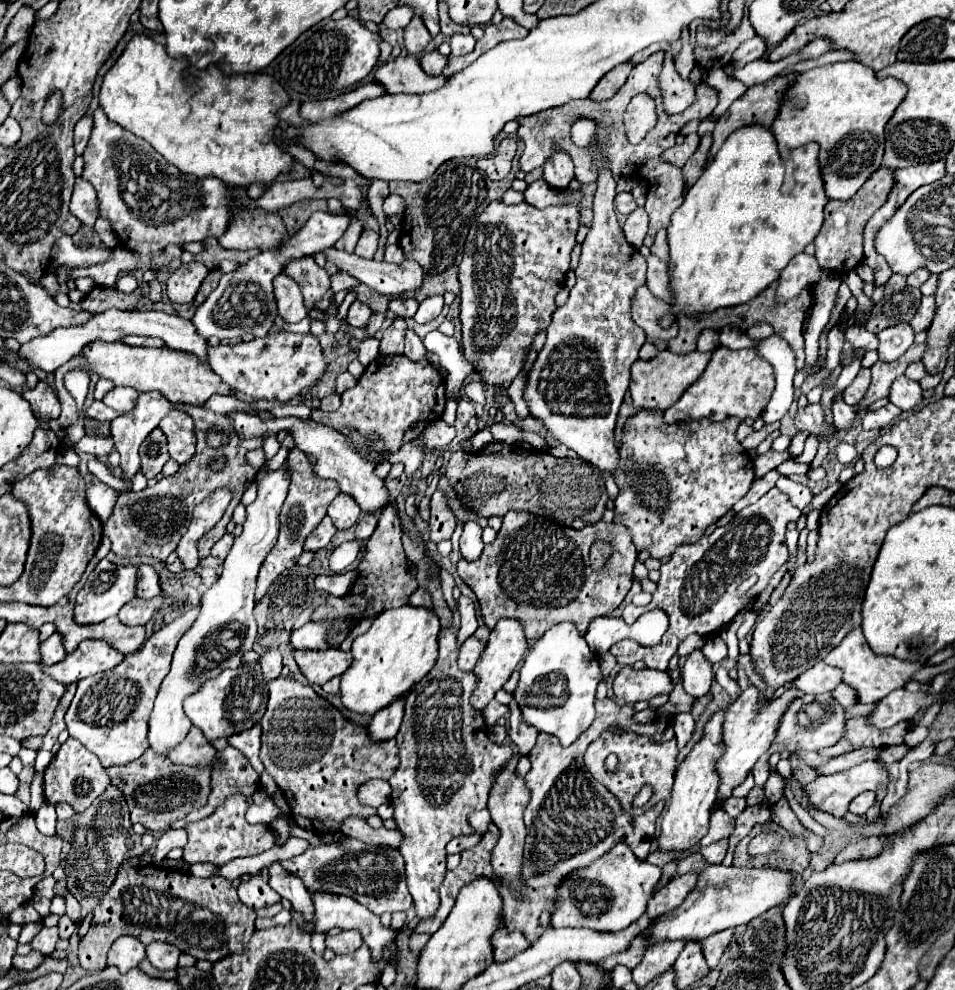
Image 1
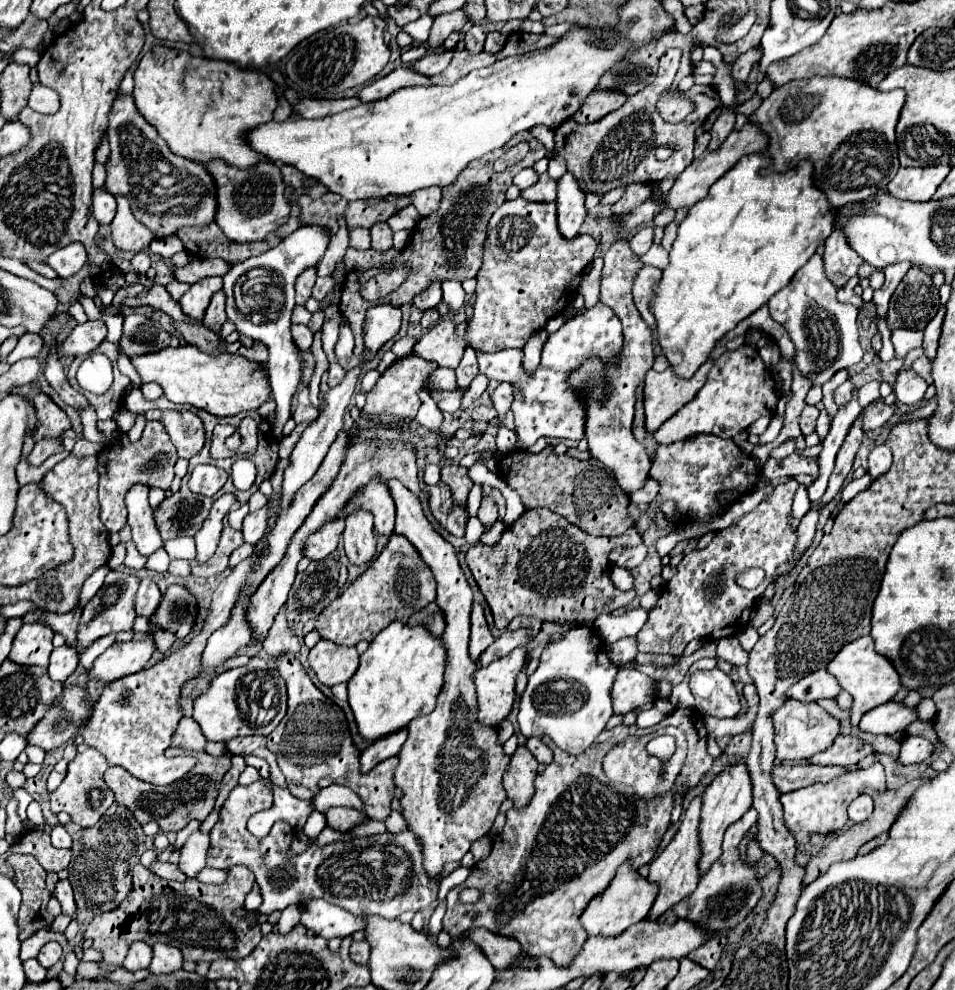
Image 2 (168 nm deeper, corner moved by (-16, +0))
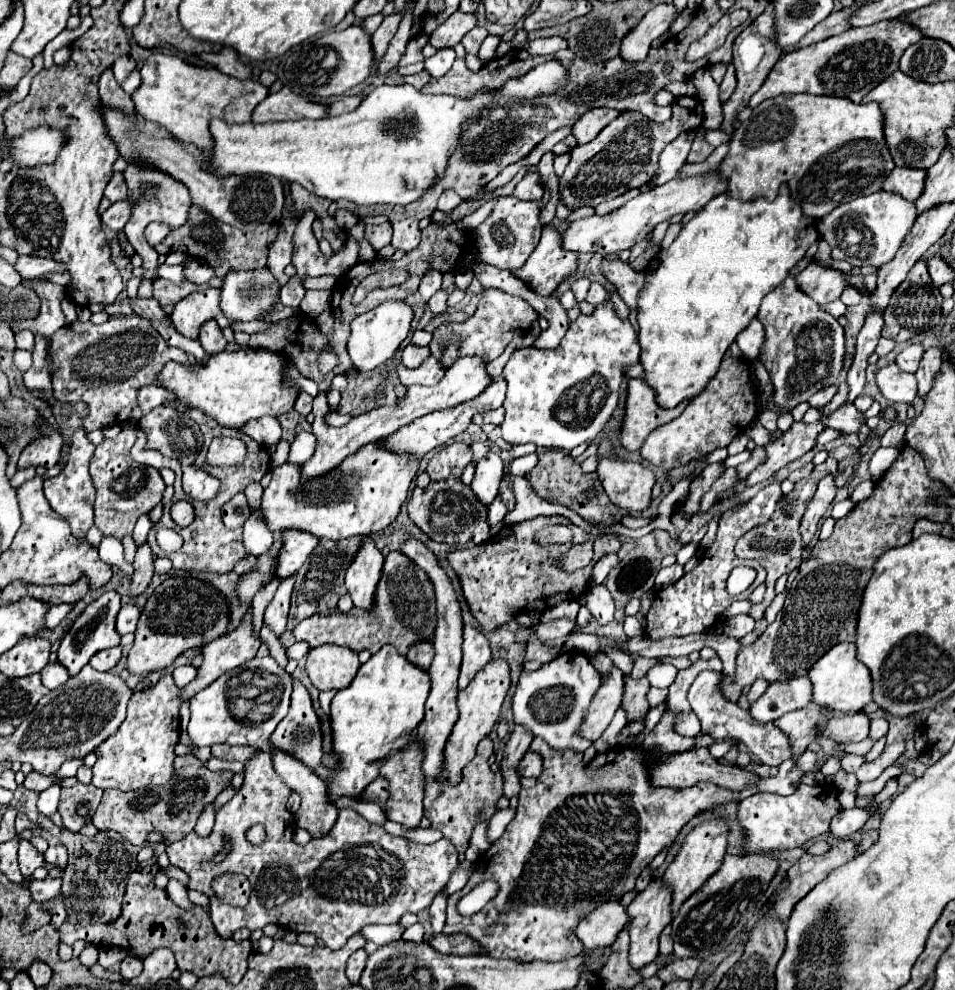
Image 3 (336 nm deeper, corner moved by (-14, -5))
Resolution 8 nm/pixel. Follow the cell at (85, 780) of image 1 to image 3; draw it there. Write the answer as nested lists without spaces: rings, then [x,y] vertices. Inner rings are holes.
[[[76,782],[72,788],[62,788],[58,812],[62,816],[64,828],[68,828],[70,832],[80,832],[80,828],[94,816],[100,798],[102,790],[98,790],[94,784]]]

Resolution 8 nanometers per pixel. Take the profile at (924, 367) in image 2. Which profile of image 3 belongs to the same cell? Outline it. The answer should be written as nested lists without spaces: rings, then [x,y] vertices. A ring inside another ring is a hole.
[[[912,344],[912,346],[908,346],[906,350],[902,350],[902,352],[896,356],[896,364],[898,364],[904,372],[916,372],[922,354],[924,354],[924,348],[922,348],[920,344]]]

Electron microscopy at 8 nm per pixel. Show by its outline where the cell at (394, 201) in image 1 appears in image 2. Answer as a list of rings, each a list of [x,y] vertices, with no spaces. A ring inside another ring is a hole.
[[[410,205],[410,207],[406,207],[406,209],[402,209],[402,211],[398,211],[389,222],[387,220],[388,225],[391,229],[396,232],[399,230],[412,230],[416,227],[416,223],[422,219],[422,215],[416,211],[416,207],[414,205]]]

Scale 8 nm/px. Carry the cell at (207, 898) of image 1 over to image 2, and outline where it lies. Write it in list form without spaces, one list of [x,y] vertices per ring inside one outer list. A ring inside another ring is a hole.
[[[136,865],[132,869],[132,891],[120,907],[96,915],[84,937],[94,941],[94,949],[104,955],[104,963],[120,967],[130,945],[134,941],[144,941],[150,947],[156,943],[176,945],[186,961],[216,961],[216,959],[242,959],[248,957],[262,939],[260,927],[250,927],[248,923],[256,919],[252,913],[246,919],[232,915],[232,909],[244,905],[246,893],[252,889],[254,881],[228,879],[222,885],[206,885],[198,879],[188,879],[186,883],[168,881],[154,875],[148,867]]]

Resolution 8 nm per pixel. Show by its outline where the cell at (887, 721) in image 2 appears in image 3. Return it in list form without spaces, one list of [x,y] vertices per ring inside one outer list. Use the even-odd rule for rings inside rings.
[[[866,712],[850,716],[834,716],[824,724],[824,734],[836,742],[860,742],[870,734],[870,718]]]

